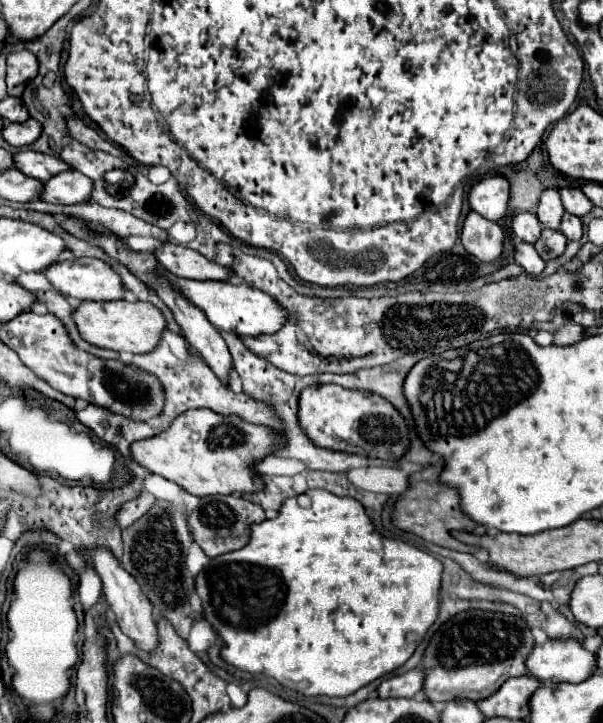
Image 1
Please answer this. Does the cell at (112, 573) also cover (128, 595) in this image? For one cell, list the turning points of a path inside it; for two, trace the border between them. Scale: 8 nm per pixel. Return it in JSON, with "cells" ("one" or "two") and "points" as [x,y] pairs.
{"cells":"one","points":[[123,582]]}

